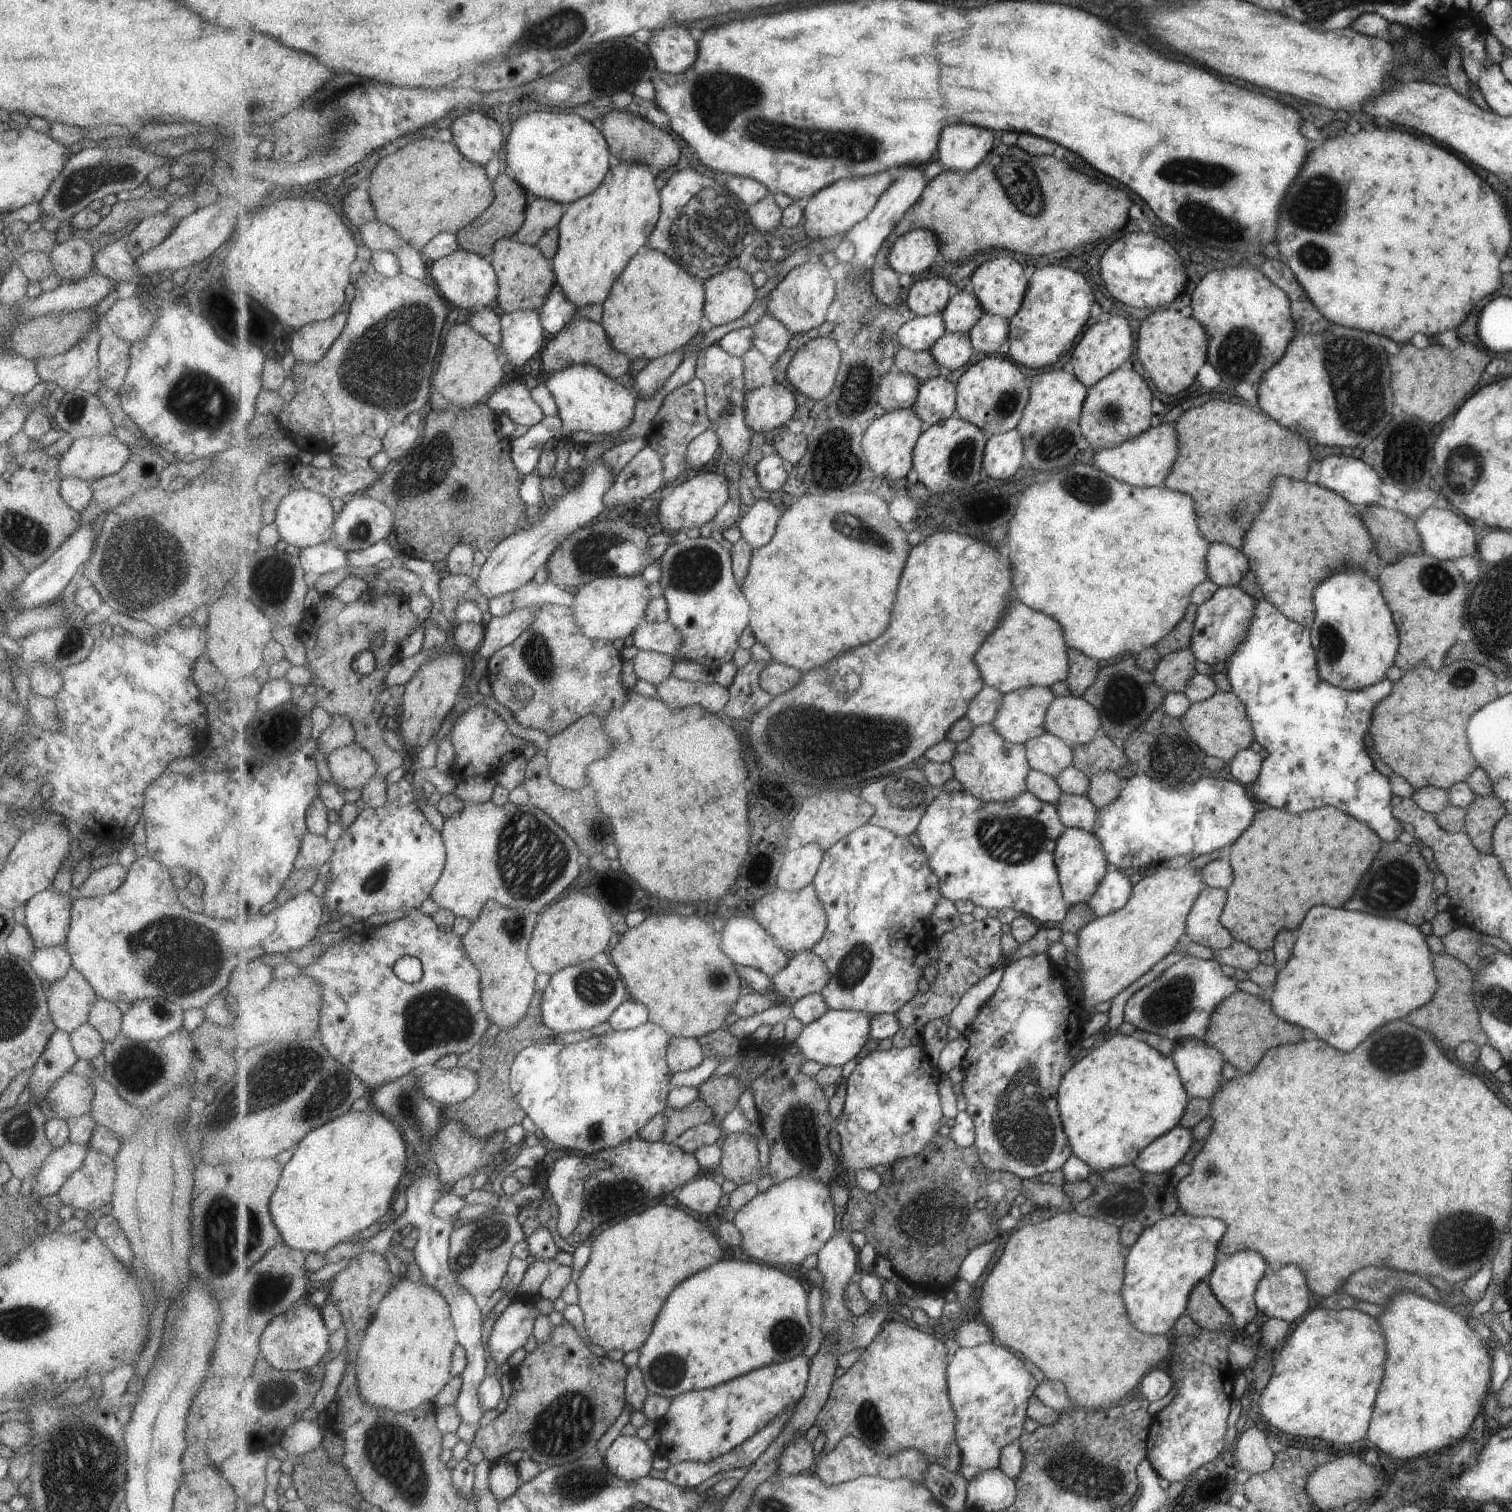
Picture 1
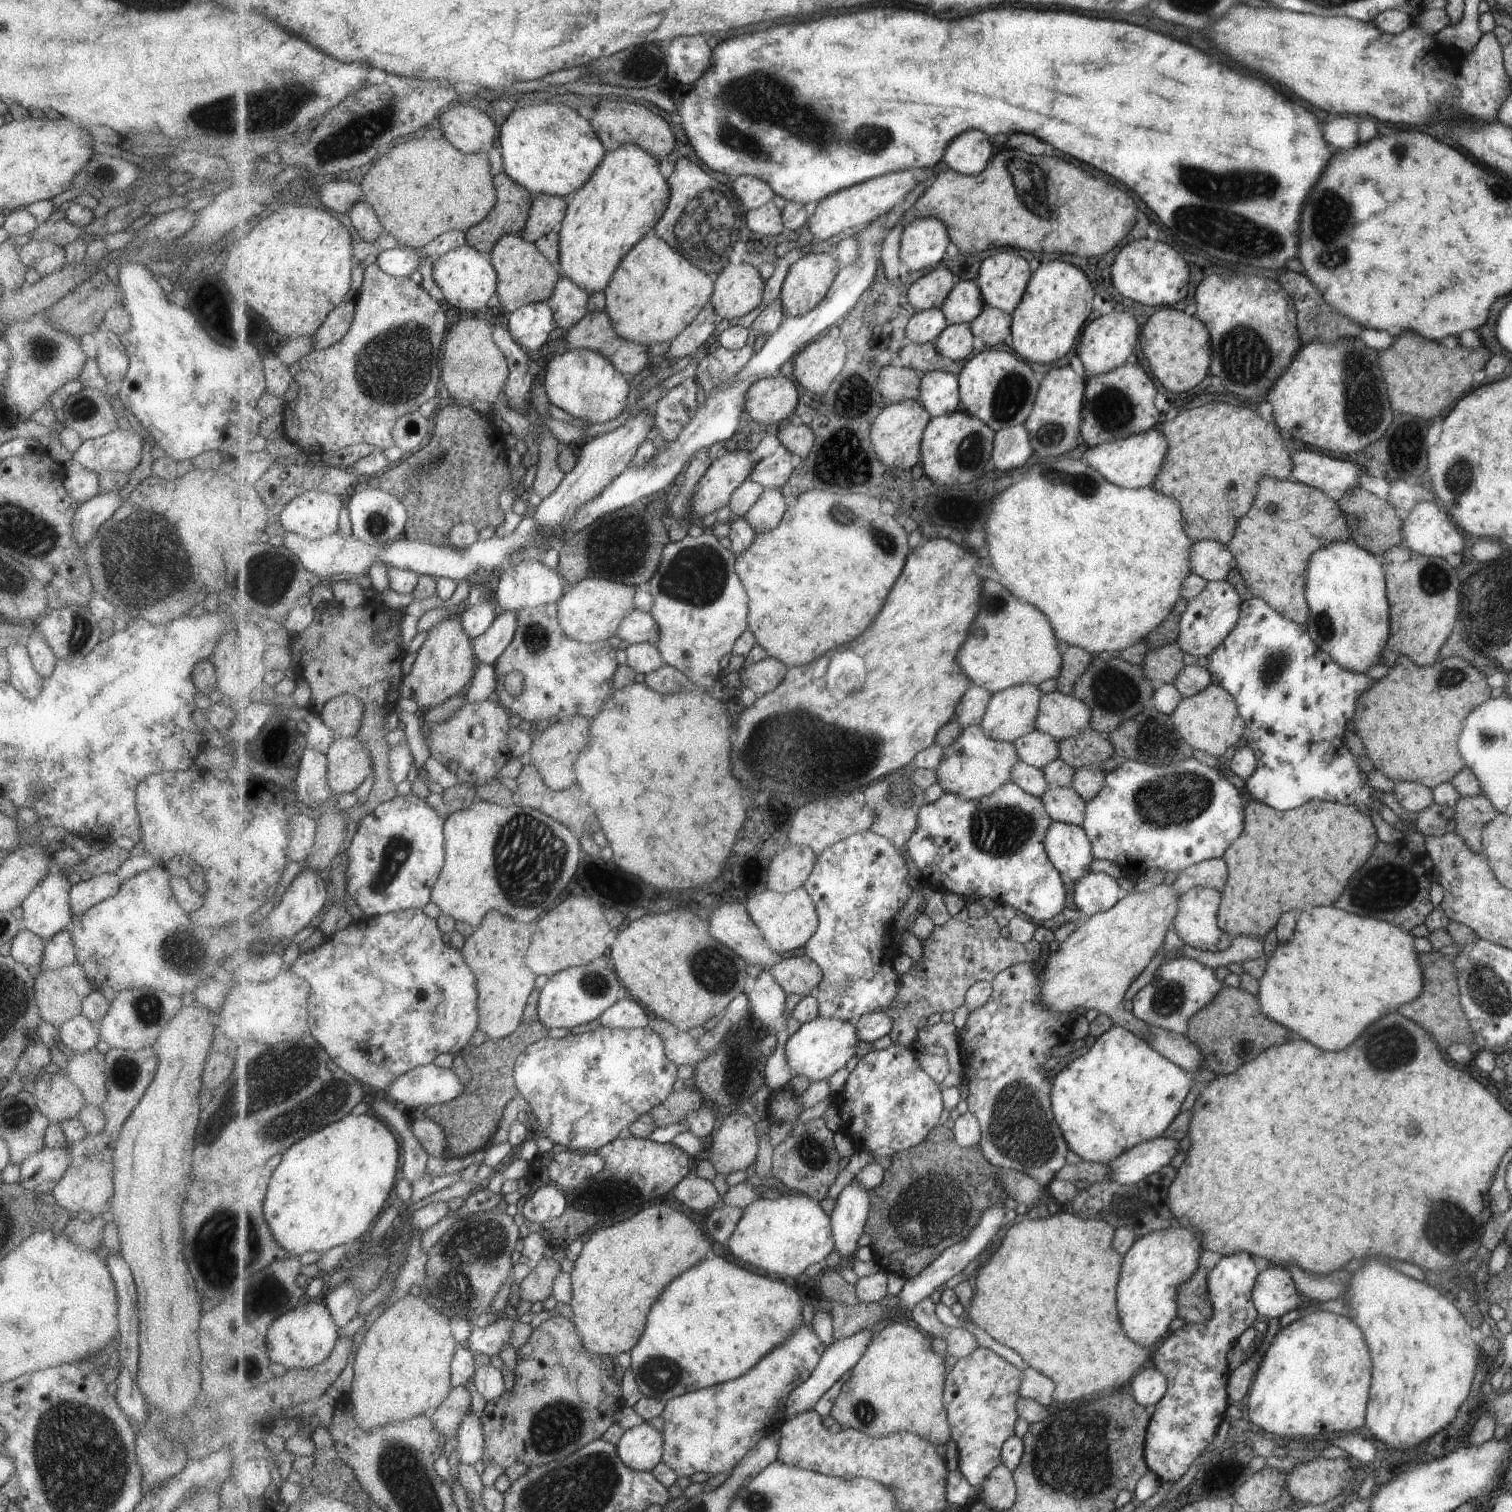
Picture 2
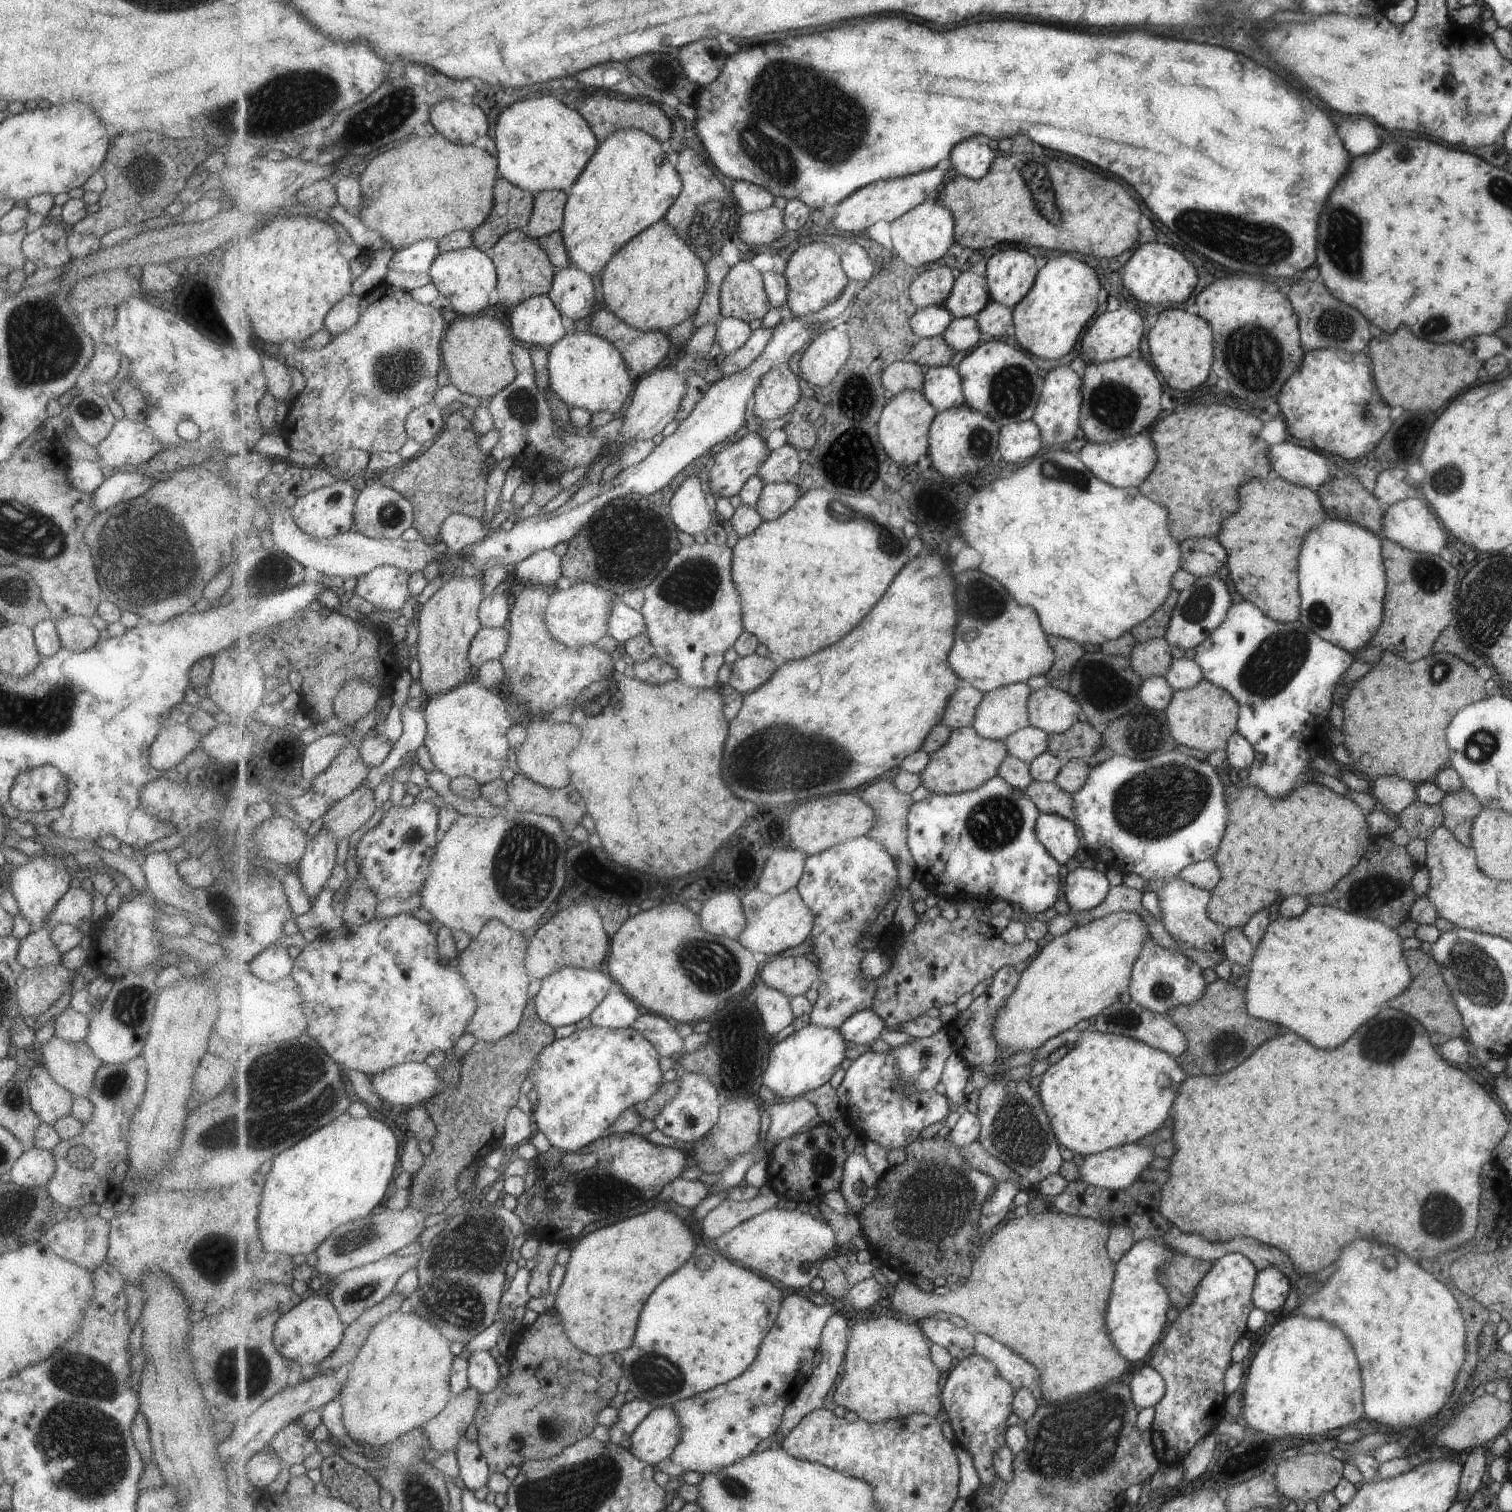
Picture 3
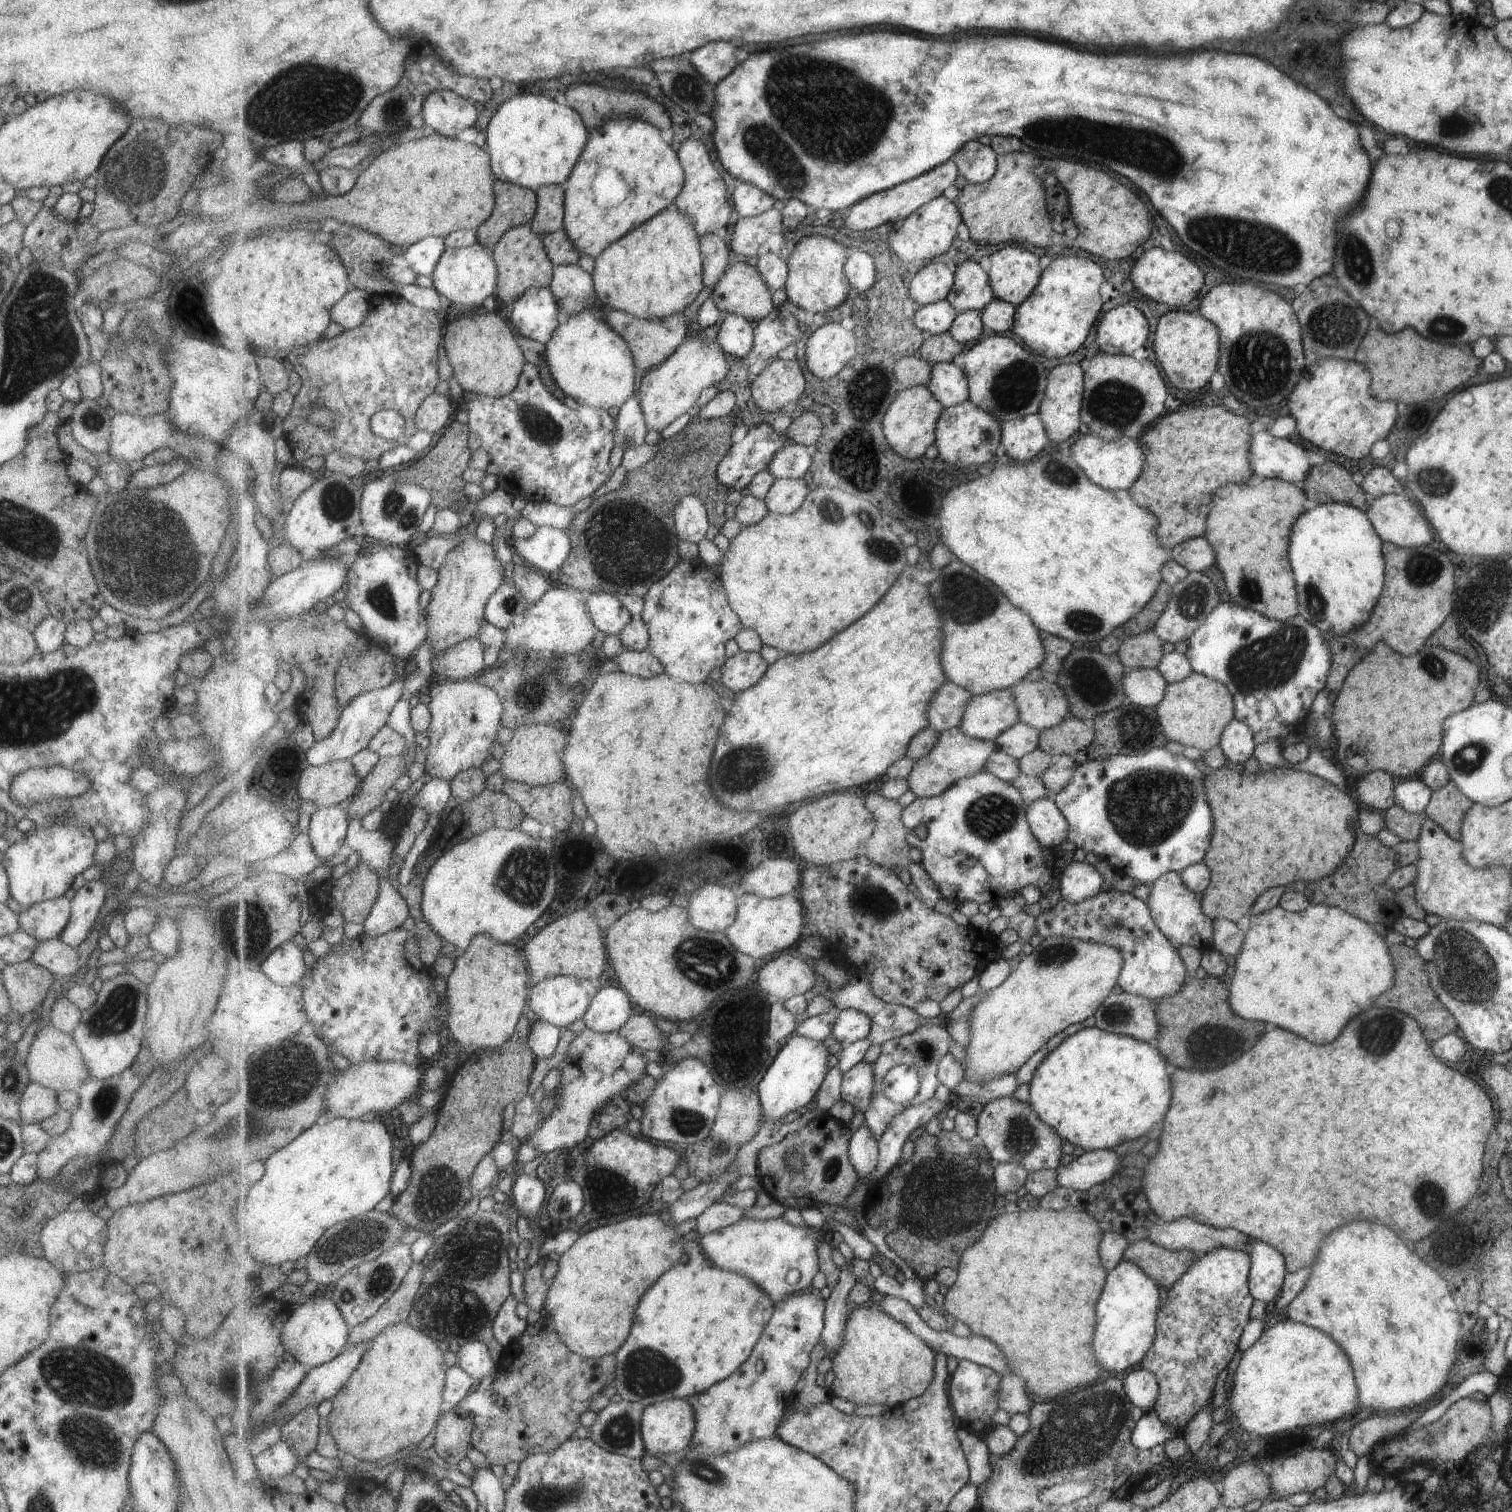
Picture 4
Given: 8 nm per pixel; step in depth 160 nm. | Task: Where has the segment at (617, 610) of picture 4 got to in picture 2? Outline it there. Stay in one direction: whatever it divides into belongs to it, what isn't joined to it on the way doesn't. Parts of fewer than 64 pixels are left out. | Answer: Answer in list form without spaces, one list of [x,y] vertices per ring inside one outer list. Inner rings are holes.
[[[636,608],[625,618],[617,636],[631,645],[635,643],[657,645],[660,639],[660,628],[651,613],[646,613]]]

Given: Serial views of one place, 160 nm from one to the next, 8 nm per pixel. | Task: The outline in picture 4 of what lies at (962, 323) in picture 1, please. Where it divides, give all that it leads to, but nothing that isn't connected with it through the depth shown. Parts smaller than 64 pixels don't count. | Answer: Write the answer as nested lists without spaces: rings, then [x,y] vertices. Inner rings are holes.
[[[963,260],[954,266],[956,281],[949,302],[959,313],[965,311],[982,311],[993,299],[994,293],[991,277],[985,272],[977,260]]]

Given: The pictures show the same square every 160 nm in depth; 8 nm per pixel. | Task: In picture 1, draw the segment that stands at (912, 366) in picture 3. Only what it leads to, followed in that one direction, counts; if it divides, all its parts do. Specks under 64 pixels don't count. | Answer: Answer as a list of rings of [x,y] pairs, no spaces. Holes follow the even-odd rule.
[[[887,373],[880,382],[880,405],[887,413],[897,409],[911,409],[918,401],[922,383],[909,373]]]

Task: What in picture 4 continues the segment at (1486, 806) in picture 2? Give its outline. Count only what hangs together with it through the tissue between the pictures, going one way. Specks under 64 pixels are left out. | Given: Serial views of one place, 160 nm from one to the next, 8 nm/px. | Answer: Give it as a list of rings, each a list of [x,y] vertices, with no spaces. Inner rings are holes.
[[[1451,780],[1432,791],[1424,808],[1427,818],[1436,822],[1449,836],[1460,840],[1460,822],[1465,811],[1472,805]]]

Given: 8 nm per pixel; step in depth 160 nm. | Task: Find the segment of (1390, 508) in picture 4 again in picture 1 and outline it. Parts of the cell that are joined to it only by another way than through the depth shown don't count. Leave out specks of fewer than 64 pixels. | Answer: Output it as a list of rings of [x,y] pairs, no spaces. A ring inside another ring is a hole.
[[[1451,507],[1426,508],[1414,523],[1422,544],[1422,554],[1441,561],[1475,556],[1475,530],[1464,516],[1453,514]]]

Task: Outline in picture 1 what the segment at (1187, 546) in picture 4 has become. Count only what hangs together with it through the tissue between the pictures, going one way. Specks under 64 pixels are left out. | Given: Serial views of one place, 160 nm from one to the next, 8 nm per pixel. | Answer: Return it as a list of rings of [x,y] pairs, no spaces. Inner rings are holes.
[[[1208,543],[1205,555],[1206,578],[1218,587],[1237,587],[1248,568],[1240,549],[1225,543]]]

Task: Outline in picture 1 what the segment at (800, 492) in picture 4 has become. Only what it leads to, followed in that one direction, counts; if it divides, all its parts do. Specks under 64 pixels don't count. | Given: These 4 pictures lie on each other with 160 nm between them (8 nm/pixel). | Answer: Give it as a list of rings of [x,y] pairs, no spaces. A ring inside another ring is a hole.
[[[767,499],[757,501],[753,506],[746,508],[738,522],[743,539],[754,549],[769,544],[774,539],[781,517],[782,514],[774,502]]]

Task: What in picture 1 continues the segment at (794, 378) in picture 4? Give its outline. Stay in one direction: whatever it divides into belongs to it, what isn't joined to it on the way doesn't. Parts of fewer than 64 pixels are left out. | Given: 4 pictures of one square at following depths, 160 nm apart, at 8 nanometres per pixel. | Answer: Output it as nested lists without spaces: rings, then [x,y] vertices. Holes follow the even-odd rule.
[[[783,384],[763,385],[754,391],[747,391],[746,423],[755,434],[777,430],[787,424],[797,412],[797,400]]]

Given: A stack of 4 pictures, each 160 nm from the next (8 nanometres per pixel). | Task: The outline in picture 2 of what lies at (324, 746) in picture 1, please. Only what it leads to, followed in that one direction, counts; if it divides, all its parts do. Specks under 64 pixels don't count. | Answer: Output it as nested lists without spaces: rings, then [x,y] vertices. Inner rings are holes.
[[[349,693],[341,694],[331,699],[322,710],[322,719],[325,724],[337,732],[339,738],[354,737],[361,728],[365,704]]]

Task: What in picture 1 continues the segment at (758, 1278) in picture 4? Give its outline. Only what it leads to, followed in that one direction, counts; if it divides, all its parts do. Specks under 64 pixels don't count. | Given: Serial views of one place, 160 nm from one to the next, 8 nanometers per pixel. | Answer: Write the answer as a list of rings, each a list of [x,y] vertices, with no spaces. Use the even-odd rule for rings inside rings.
[[[796,1176],[757,1194],[736,1212],[733,1221],[742,1232],[742,1248],[753,1261],[799,1268],[807,1256],[817,1255],[836,1234],[837,1210],[830,1185],[821,1179]]]

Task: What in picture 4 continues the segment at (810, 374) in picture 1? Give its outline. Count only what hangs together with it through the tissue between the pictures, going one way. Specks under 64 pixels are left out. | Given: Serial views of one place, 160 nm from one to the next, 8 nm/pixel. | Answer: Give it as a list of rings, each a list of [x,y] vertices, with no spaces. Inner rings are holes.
[[[840,323],[819,327],[807,340],[805,359],[810,372],[819,378],[837,376],[857,354],[857,336]]]

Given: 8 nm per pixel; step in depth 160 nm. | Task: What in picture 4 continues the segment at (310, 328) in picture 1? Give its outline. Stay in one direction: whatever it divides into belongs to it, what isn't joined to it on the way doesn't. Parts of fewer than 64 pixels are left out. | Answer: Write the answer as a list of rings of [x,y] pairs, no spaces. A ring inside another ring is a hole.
[[[352,288],[333,306],[333,323],[339,323],[345,331],[361,326],[369,312],[370,297],[365,289]]]

